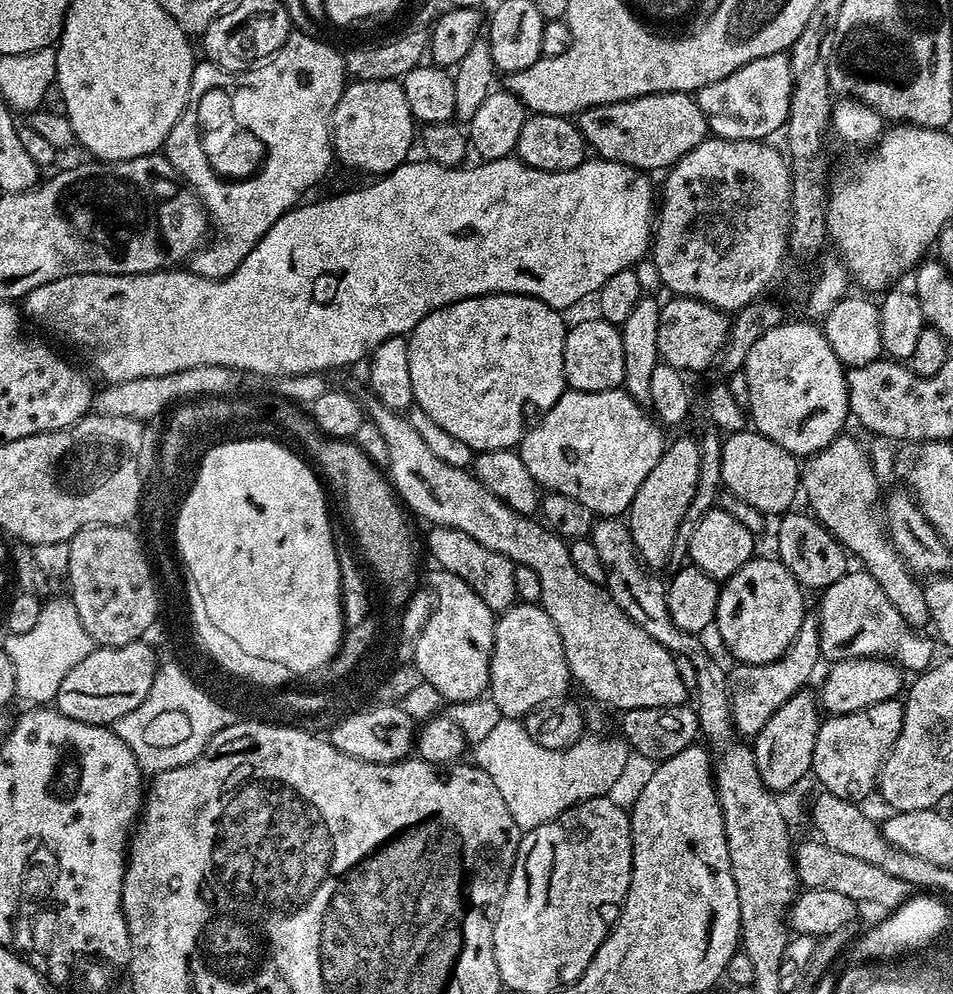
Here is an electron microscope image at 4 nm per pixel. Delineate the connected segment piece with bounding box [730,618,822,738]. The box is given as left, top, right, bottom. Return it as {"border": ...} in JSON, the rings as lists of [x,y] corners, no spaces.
{"border":[[[805,619],[804,625],[798,630],[794,642],[784,651],[779,660],[769,664],[737,663],[736,669],[731,670],[730,676],[734,683],[731,685],[733,722],[741,737],[755,738],[770,722],[770,718],[783,706],[786,701],[797,696],[799,692],[809,687],[816,667],[822,664],[820,654],[820,630],[817,621]]]}

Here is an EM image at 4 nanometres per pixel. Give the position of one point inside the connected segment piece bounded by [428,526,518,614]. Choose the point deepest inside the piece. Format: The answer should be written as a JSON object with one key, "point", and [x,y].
{"point":[491,576]}

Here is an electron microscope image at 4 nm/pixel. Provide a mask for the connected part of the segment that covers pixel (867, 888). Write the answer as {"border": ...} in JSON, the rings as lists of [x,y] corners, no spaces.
{"border":[[[816,838],[795,849],[795,861],[799,883],[805,889],[834,890],[838,894],[846,894],[846,898],[861,905],[877,904],[880,908],[886,908],[884,910],[898,909],[914,895],[914,888],[910,882],[894,878],[893,875],[886,874],[885,871],[869,862],[854,858],[853,855],[830,849]]]}

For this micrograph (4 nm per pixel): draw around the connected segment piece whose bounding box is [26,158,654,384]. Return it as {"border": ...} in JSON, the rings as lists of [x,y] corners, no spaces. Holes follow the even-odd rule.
{"border":[[[427,158],[409,159],[407,162],[398,165],[392,172],[381,175],[374,184],[368,185],[366,188],[352,188],[349,192],[342,196],[334,196],[330,200],[318,200],[312,205],[307,202],[301,202],[295,208],[291,208],[282,218],[278,218],[278,222],[274,222],[274,226],[270,226],[270,230],[259,242],[250,250],[250,254],[246,254],[246,258],[242,258],[242,262],[236,268],[235,272],[230,276],[225,276],[222,280],[208,280],[204,276],[197,276],[191,270],[185,272],[176,272],[180,270],[161,270],[158,272],[150,272],[142,276],[115,276],[114,274],[98,274],[97,272],[83,272],[80,276],[63,276],[54,282],[46,282],[46,286],[38,286],[26,297],[28,303],[28,312],[32,316],[37,316],[44,324],[49,324],[52,328],[57,328],[60,332],[68,332],[68,336],[76,344],[85,344],[90,351],[96,355],[96,368],[105,376],[108,384],[125,384],[127,380],[137,380],[143,376],[165,376],[166,374],[174,374],[175,372],[185,372],[191,368],[198,366],[226,366],[227,368],[235,368],[237,373],[257,372],[260,376],[276,376],[275,378],[283,378],[285,376],[311,376],[313,374],[327,373],[327,368],[344,368],[347,364],[356,364],[367,361],[373,350],[382,342],[386,342],[392,336],[404,336],[411,333],[413,328],[418,326],[418,322],[422,322],[422,318],[426,318],[434,310],[444,308],[448,304],[453,304],[459,300],[465,300],[471,296],[486,296],[489,293],[498,292],[514,292],[520,289],[520,284],[524,284],[524,288],[528,288],[528,296],[535,296],[537,300],[541,300],[543,304],[557,310],[565,310],[571,304],[576,304],[579,300],[584,300],[588,295],[599,293],[602,285],[614,274],[618,274],[618,270],[623,268],[632,268],[640,259],[647,257],[650,252],[650,245],[654,239],[654,200],[652,204],[652,184],[647,180],[645,173],[639,168],[631,168],[625,164],[619,164],[613,160],[605,160],[603,158],[588,158],[584,163],[580,164],[574,170],[566,170],[565,172],[543,172],[537,168],[532,168],[529,164],[524,164],[518,158],[505,158],[503,160],[489,160],[487,162],[477,163],[477,168],[472,168],[469,172],[462,171],[459,167],[448,167],[446,165],[438,165]],[[308,215],[316,216],[316,228],[308,228]]]}

